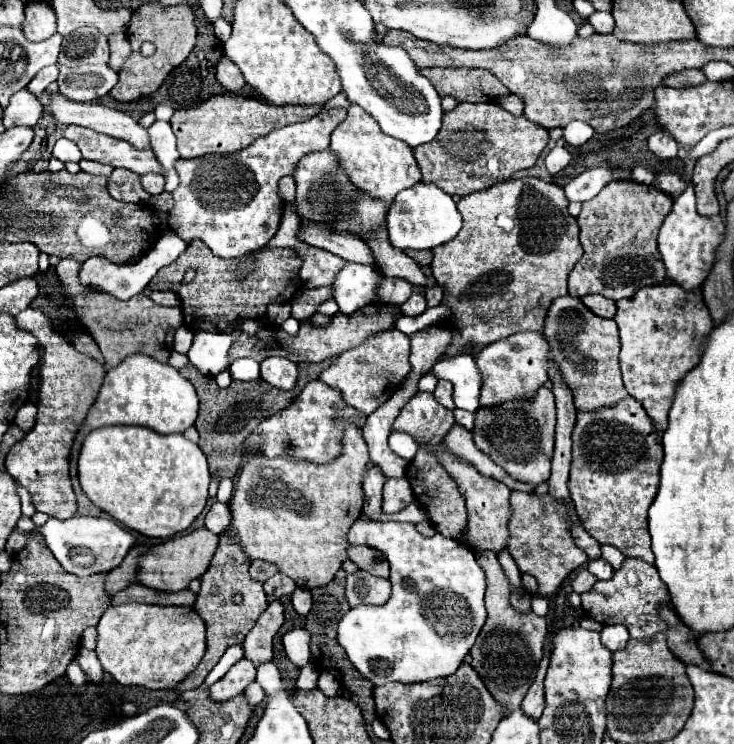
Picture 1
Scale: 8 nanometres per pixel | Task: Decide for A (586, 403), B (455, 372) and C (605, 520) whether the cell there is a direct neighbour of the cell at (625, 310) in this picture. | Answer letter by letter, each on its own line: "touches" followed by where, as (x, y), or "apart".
A: touches (618, 357)
B: apart
C: touches (646, 413)

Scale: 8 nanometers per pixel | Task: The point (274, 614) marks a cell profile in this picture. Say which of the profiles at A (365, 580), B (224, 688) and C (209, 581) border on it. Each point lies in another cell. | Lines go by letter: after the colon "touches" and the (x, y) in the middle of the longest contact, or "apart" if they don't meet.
A: apart
B: touches (251, 661)
C: touches (256, 621)

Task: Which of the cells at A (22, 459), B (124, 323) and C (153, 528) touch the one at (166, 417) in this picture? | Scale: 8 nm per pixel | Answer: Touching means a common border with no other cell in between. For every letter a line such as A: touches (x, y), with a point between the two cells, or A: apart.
A: touches (95, 398)
B: touches (137, 353)
C: touches (138, 425)

